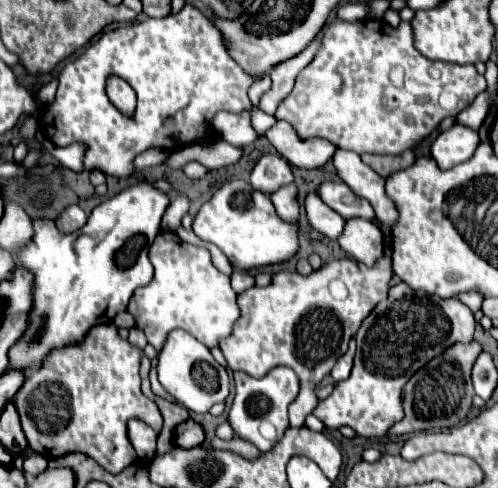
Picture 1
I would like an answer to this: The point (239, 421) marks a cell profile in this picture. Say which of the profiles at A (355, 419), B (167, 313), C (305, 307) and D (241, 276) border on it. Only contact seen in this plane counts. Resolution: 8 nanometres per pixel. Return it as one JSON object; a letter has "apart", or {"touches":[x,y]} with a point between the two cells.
{"A":"apart","B":"apart","C":{"touches":[269,370]},"D":"apart"}

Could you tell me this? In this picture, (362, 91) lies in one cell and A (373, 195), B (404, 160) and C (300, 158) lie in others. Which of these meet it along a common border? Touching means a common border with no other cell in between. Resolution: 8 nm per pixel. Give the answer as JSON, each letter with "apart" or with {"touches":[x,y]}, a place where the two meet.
{"A":{"touches":[350,150]},"B":{"touches":[387,154]},"C":{"touches":[307,138]}}

